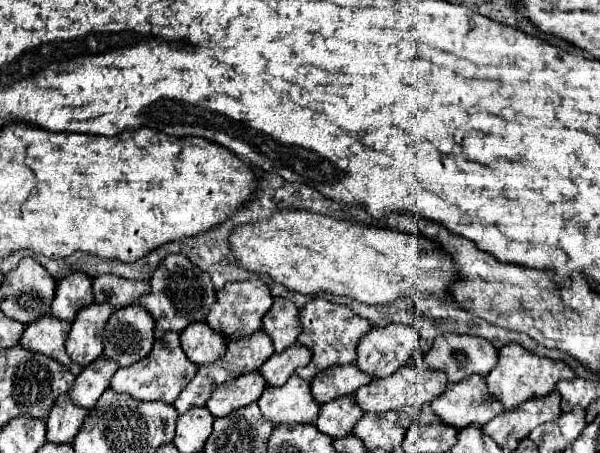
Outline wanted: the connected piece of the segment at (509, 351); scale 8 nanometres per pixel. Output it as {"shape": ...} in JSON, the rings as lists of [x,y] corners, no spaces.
{"shape":[[[517,343],[505,345],[503,349],[499,349],[499,361],[493,369],[493,373],[489,373],[487,377],[487,389],[489,393],[493,393],[493,397],[497,397],[497,401],[501,401],[509,411],[517,409],[521,403],[529,401],[529,399],[541,399],[545,395],[549,395],[555,389],[555,363],[545,363],[549,361],[547,357],[539,357],[527,349],[523,349]]]}

